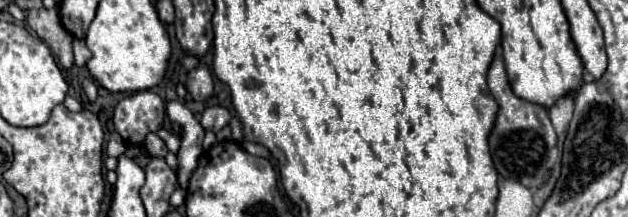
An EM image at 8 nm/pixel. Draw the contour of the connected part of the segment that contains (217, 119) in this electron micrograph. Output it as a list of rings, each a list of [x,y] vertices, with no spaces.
[[[209,107],[209,109],[205,109],[205,113],[201,117],[203,129],[205,131],[213,131],[213,133],[221,131],[229,121],[231,121],[231,115],[223,107]]]

